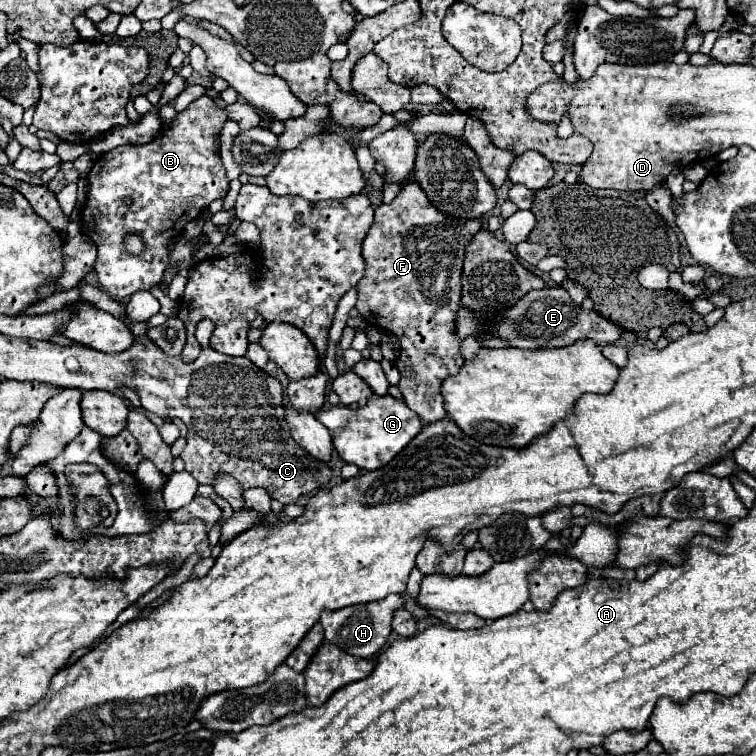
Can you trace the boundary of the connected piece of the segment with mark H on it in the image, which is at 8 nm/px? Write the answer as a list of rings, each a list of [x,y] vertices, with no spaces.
[[[387,595],[381,601],[373,601],[373,603],[365,603],[365,605],[357,605],[357,607],[345,607],[345,609],[333,611],[333,613],[323,613],[321,625],[325,629],[325,639],[349,655],[363,657],[363,659],[373,657],[375,653],[381,651],[387,637],[391,635],[389,627],[391,627],[393,613],[397,609],[403,609],[401,595]]]

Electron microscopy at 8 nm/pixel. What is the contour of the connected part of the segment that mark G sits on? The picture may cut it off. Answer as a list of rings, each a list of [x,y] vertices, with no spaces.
[[[373,395],[365,407],[357,409],[345,405],[323,409],[315,417],[331,431],[339,457],[345,463],[353,463],[363,471],[375,471],[387,465],[423,427],[421,419],[409,407],[405,407],[405,401],[397,401],[391,395]]]

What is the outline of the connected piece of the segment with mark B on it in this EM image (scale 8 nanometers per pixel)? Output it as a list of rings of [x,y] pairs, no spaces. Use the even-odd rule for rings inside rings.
[[[207,95],[199,97],[191,107],[179,113],[173,123],[161,129],[161,135],[145,145],[121,145],[105,155],[101,155],[93,169],[87,175],[89,195],[87,203],[81,211],[81,233],[87,235],[97,245],[97,261],[95,273],[103,285],[103,289],[117,299],[131,297],[137,291],[149,291],[159,285],[169,265],[169,245],[183,235],[185,225],[197,219],[215,199],[223,199],[229,191],[229,179],[225,175],[225,167],[219,155],[219,135],[227,121],[227,111],[217,107],[213,99]],[[125,197],[131,197],[133,203],[125,205]],[[139,235],[145,243],[143,253],[131,255],[125,249],[125,237]]]

